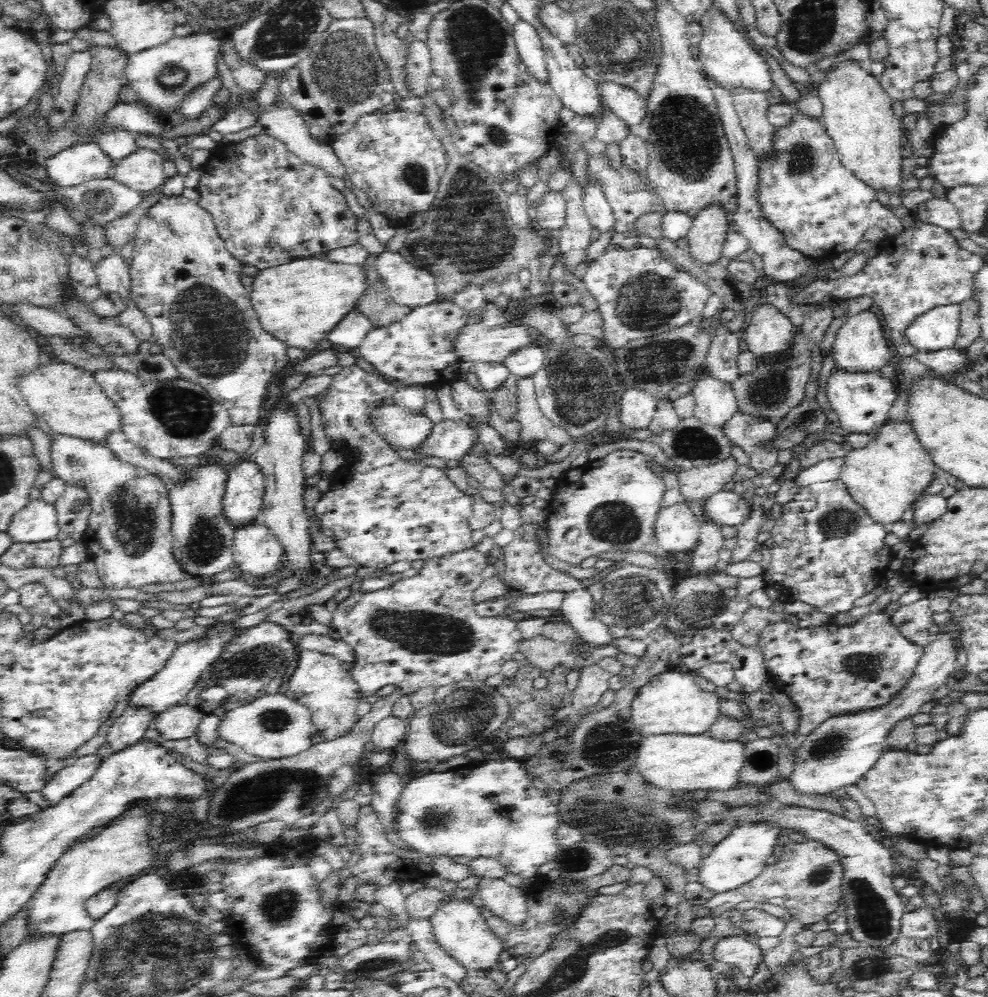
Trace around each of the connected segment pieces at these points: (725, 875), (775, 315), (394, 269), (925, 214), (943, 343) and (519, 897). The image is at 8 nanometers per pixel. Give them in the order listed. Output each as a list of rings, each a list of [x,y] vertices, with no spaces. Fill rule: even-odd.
[[[748,824],[742,828],[732,829],[724,840],[712,848],[707,857],[701,859],[698,866],[699,881],[716,893],[751,883],[768,866],[766,860],[772,856],[773,848],[781,841],[779,832],[778,828],[769,828],[762,824]]]
[[[763,299],[755,306],[750,324],[745,330],[743,348],[752,352],[756,358],[780,353],[793,340],[794,328],[788,316]]]
[[[384,251],[378,254],[374,266],[377,275],[388,286],[388,291],[395,304],[415,309],[438,302],[440,296],[437,292],[436,278],[430,272],[406,262],[399,252]]]
[[[934,198],[919,206],[915,206],[914,214],[932,225],[944,228],[946,231],[963,229],[962,218],[954,204],[946,198]]]
[[[957,304],[932,308],[906,327],[905,340],[915,354],[953,349],[959,338],[960,321]]]
[[[480,876],[475,892],[482,898],[484,907],[506,920],[521,921],[525,916],[526,889],[508,885],[503,879]]]

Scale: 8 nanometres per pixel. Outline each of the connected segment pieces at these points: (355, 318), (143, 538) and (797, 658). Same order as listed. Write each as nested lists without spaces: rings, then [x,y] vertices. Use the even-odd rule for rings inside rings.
[[[354,310],[344,320],[341,320],[340,324],[333,328],[332,332],[329,332],[330,334],[326,340],[330,341],[337,351],[340,348],[352,351],[362,346],[362,342],[366,340],[372,329],[374,328],[370,320],[357,310]]]
[[[53,434],[51,440],[51,462],[57,477],[68,488],[82,488],[88,494],[89,520],[82,542],[87,548],[88,559],[97,566],[103,584],[114,590],[128,586],[140,589],[144,584],[180,582],[186,579],[188,576],[172,554],[171,490],[161,478],[146,472],[142,467],[120,460],[106,445],[56,434]]]
[[[876,611],[857,623],[836,625],[832,621],[819,627],[801,628],[788,621],[769,624],[761,634],[765,644],[764,656],[768,672],[773,673],[777,682],[776,689],[788,694],[800,708],[800,733],[810,736],[828,720],[842,716],[860,716],[864,712],[878,712],[895,702],[900,692],[908,690],[915,668],[922,658],[920,649],[898,633],[883,611]]]

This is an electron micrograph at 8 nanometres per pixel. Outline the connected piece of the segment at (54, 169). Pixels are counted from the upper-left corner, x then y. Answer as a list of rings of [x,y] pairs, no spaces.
[[[76,143],[70,148],[57,152],[44,160],[49,178],[58,186],[77,187],[90,179],[105,179],[111,176],[114,166],[110,165],[108,155],[100,150],[98,143]]]

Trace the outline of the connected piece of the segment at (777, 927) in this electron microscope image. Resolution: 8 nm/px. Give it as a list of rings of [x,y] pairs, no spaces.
[[[758,908],[733,910],[729,914],[732,926],[749,932],[753,939],[784,936],[787,922]]]

